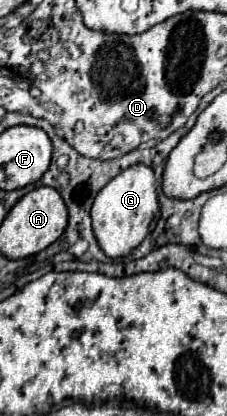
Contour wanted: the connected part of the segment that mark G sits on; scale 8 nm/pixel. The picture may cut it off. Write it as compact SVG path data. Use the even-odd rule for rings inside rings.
M140 163L124 169L98 191L90 215L94 235L102 251L108 257L126 257L150 233L152 221L160 215L154 171Z

